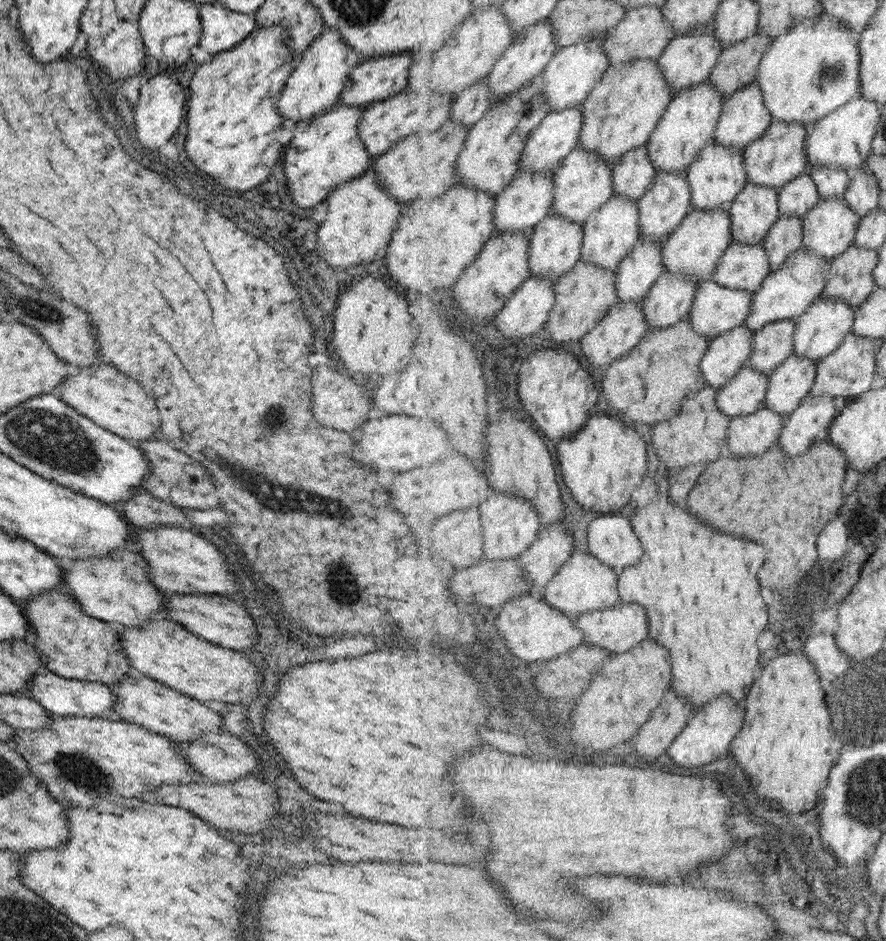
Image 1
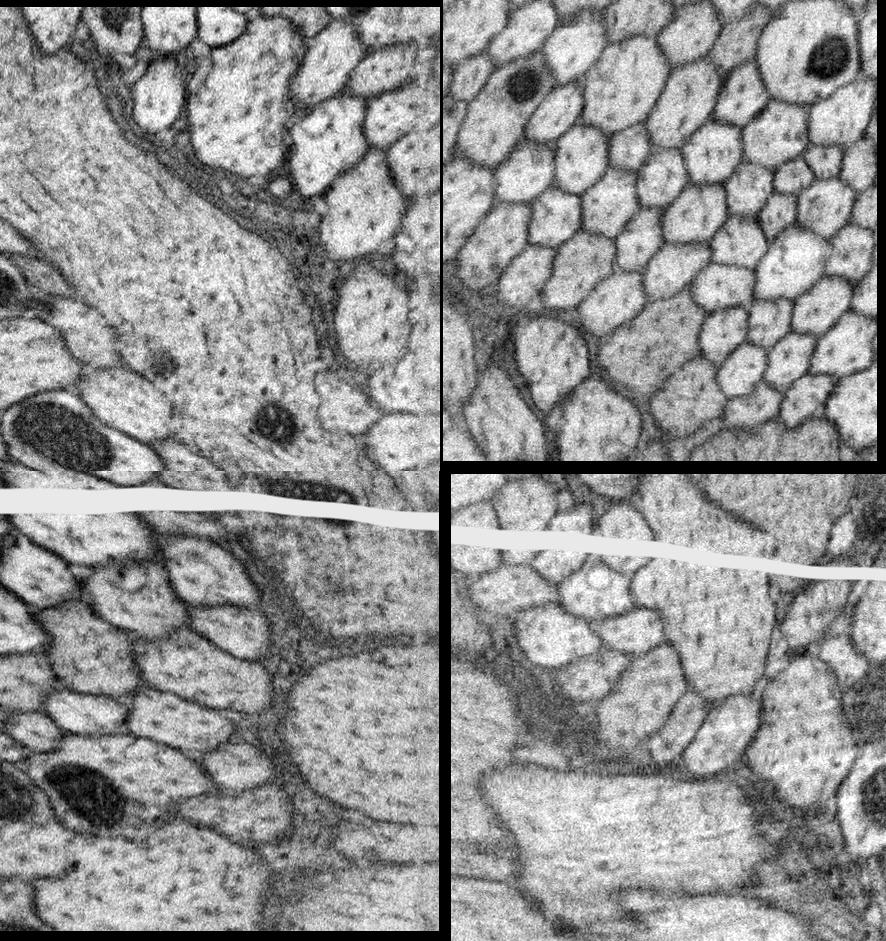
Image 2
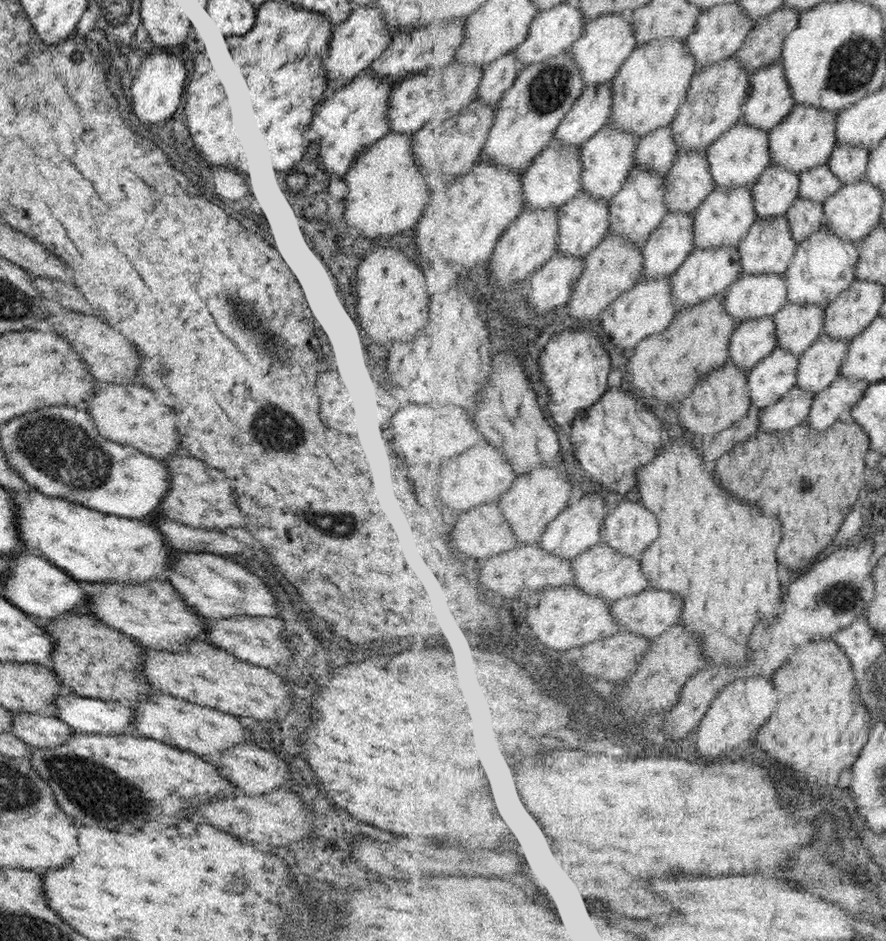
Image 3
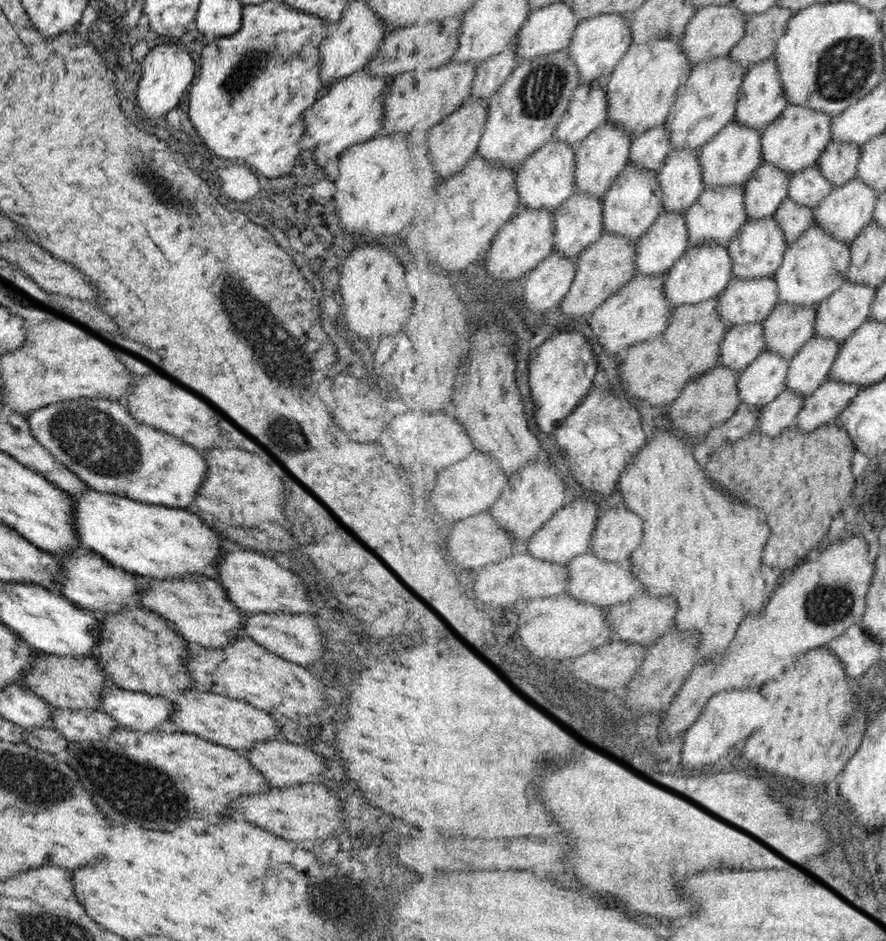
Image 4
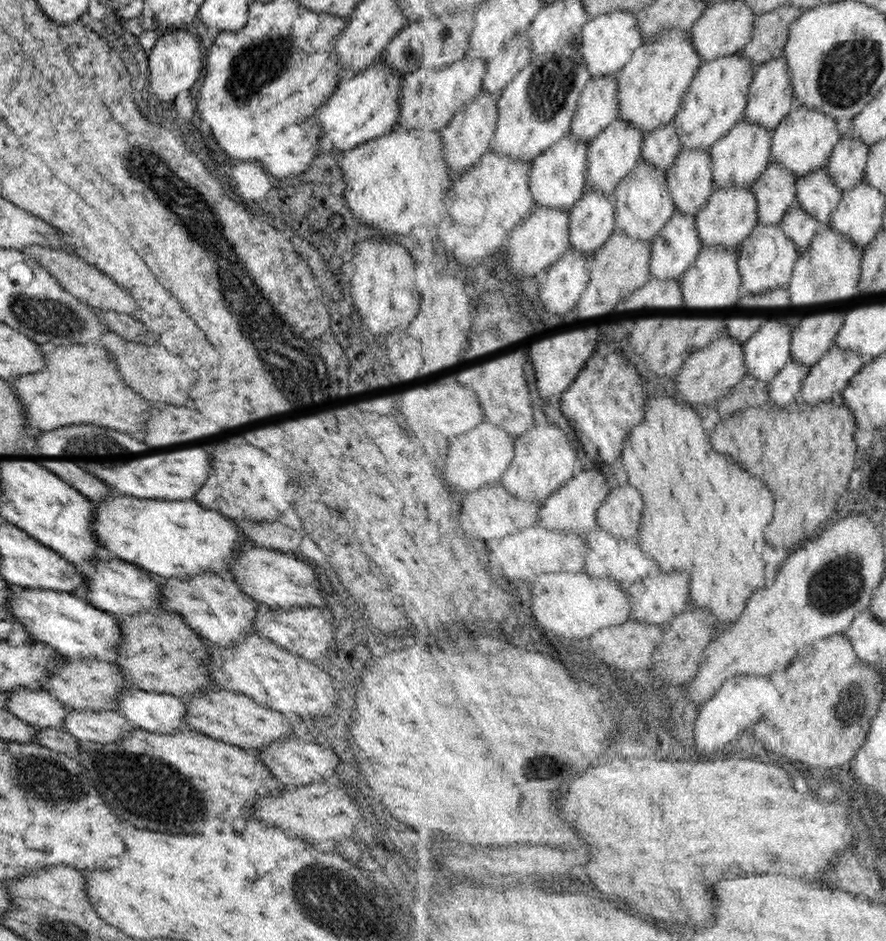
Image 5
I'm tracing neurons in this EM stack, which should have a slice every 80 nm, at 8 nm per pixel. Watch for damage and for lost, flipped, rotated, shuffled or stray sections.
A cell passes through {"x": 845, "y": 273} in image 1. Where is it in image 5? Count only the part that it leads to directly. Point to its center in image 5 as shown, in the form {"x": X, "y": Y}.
{"x": 885, "y": 266}

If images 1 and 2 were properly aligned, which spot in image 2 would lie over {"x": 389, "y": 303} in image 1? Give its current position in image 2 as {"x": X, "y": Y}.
{"x": 386, "y": 306}

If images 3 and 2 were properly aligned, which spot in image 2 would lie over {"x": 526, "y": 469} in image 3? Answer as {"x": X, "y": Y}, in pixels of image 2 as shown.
{"x": 508, "y": 452}

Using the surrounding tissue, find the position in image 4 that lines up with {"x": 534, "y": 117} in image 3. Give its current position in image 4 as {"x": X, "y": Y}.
{"x": 521, "y": 125}

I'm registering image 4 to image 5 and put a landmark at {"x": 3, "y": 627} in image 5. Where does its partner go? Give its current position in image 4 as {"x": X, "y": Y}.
{"x": 8, "y": 630}

